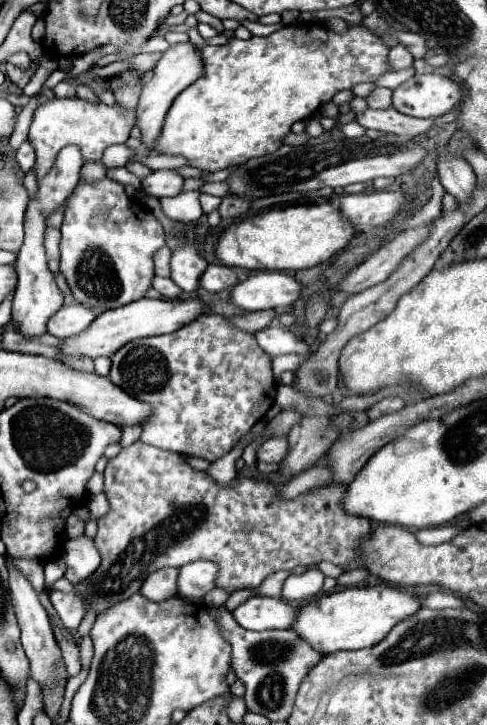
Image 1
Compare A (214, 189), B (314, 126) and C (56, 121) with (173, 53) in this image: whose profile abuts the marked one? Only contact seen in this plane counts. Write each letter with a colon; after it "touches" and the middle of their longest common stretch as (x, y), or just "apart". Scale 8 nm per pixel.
A: apart
B: apart
C: touches (135, 117)

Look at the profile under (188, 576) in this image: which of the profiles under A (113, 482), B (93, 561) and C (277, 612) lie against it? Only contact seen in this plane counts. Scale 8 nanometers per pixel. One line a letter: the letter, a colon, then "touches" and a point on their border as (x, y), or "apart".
A: touches (208, 560)
B: apart
C: apart

